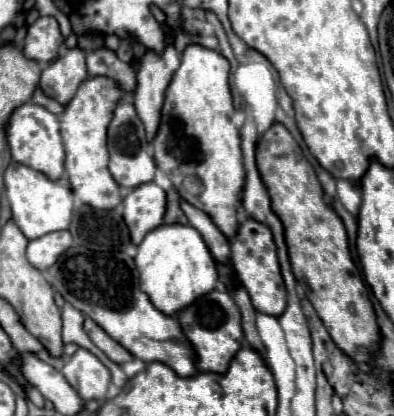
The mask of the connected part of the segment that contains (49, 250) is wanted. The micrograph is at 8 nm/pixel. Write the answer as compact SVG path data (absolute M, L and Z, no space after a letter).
M56 231L56 233L30 241L26 255L28 255L28 261L38 271L46 271L56 263L58 255L62 255L62 251L66 251L70 245L72 245L70 231Z

